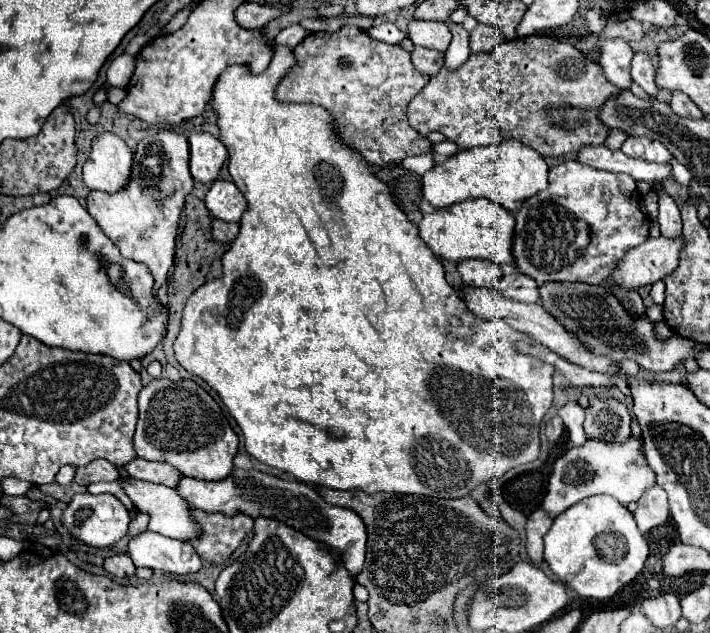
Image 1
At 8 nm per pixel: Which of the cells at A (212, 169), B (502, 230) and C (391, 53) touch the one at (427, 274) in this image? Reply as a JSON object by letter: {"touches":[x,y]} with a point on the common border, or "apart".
{"A":{"touches":[224,146]},"B":{"touches":[425,243]},"C":{"touches":[321,107]}}

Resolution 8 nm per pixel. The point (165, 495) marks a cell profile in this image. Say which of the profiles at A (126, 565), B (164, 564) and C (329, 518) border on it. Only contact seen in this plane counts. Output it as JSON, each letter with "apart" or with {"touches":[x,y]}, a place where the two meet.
{"A":"apart","B":{"touches":[168,536]},"C":{"touches":[183,497]}}

